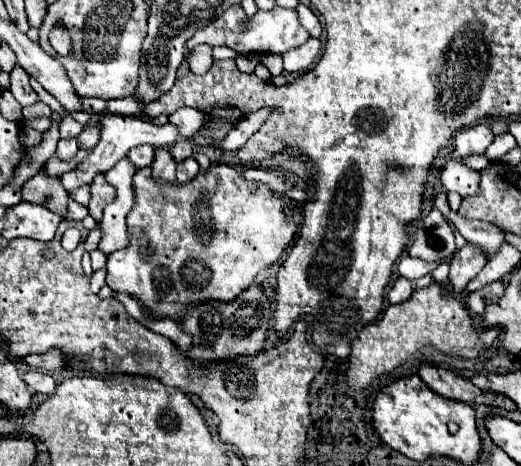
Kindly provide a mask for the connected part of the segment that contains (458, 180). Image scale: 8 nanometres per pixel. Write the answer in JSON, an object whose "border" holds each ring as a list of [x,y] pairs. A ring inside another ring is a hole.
{"border":[[[448,162],[442,168],[440,182],[442,182],[442,186],[446,190],[454,190],[462,198],[466,198],[466,196],[476,196],[478,194],[480,178],[478,178],[478,172],[476,170],[464,166],[460,162]]]}

